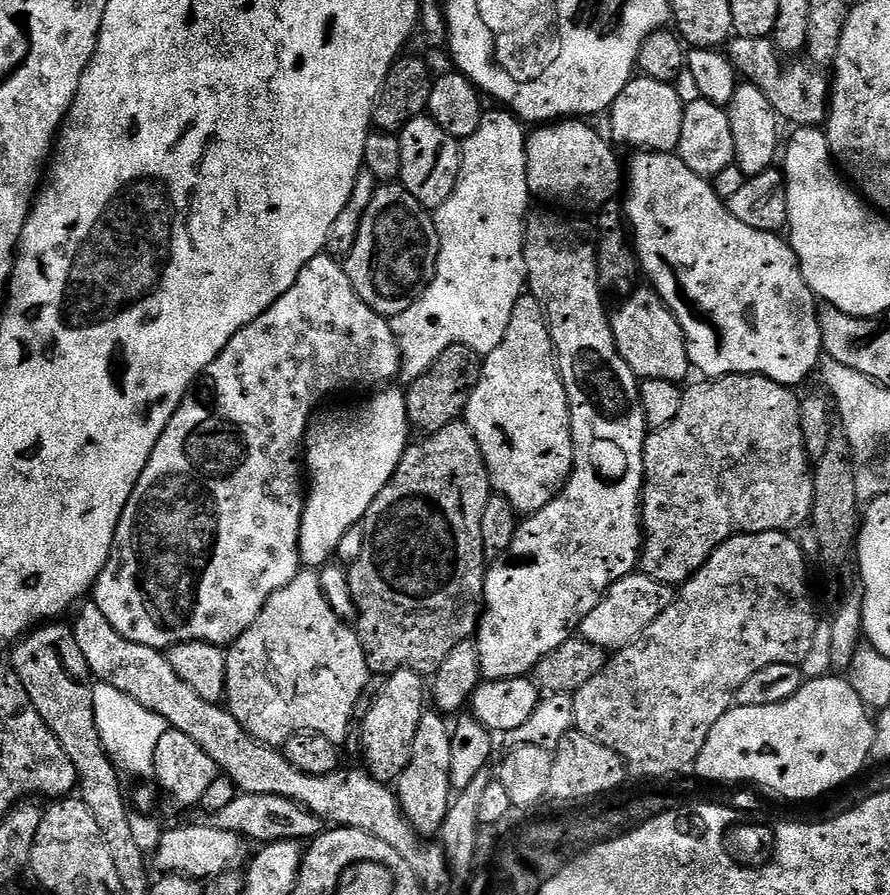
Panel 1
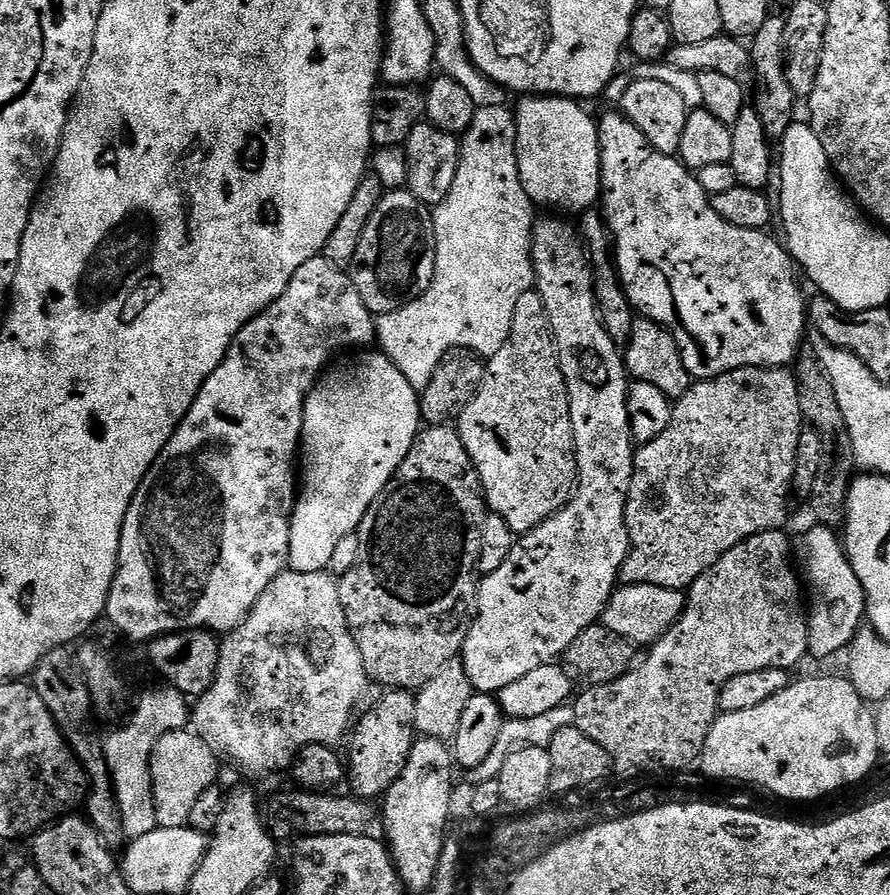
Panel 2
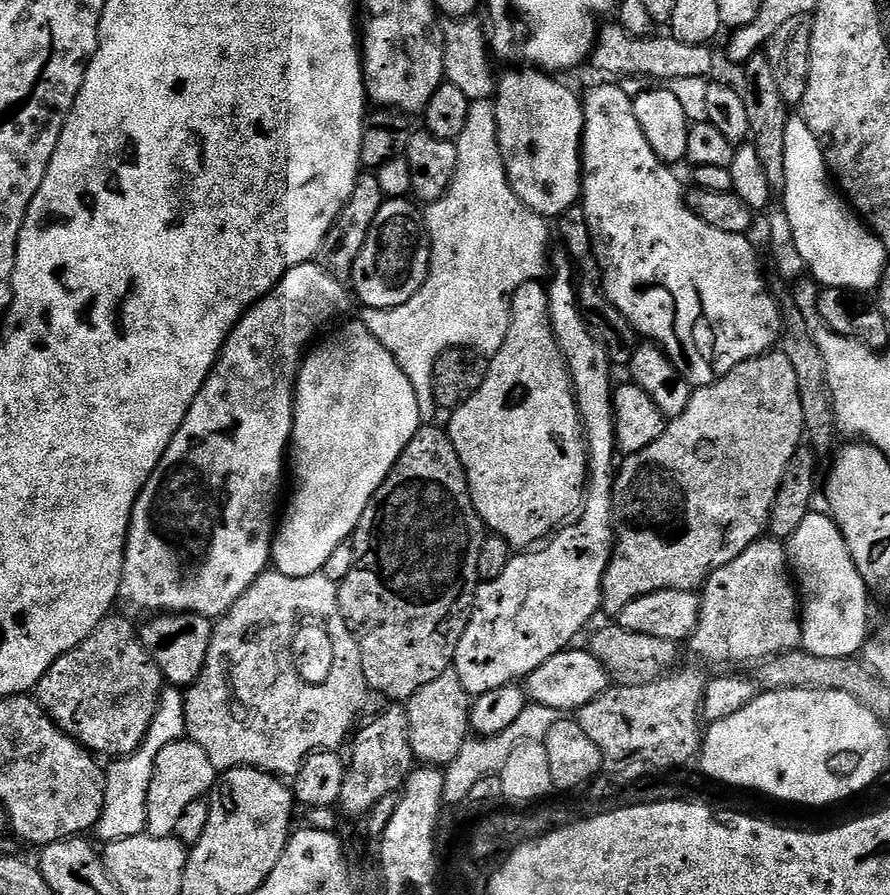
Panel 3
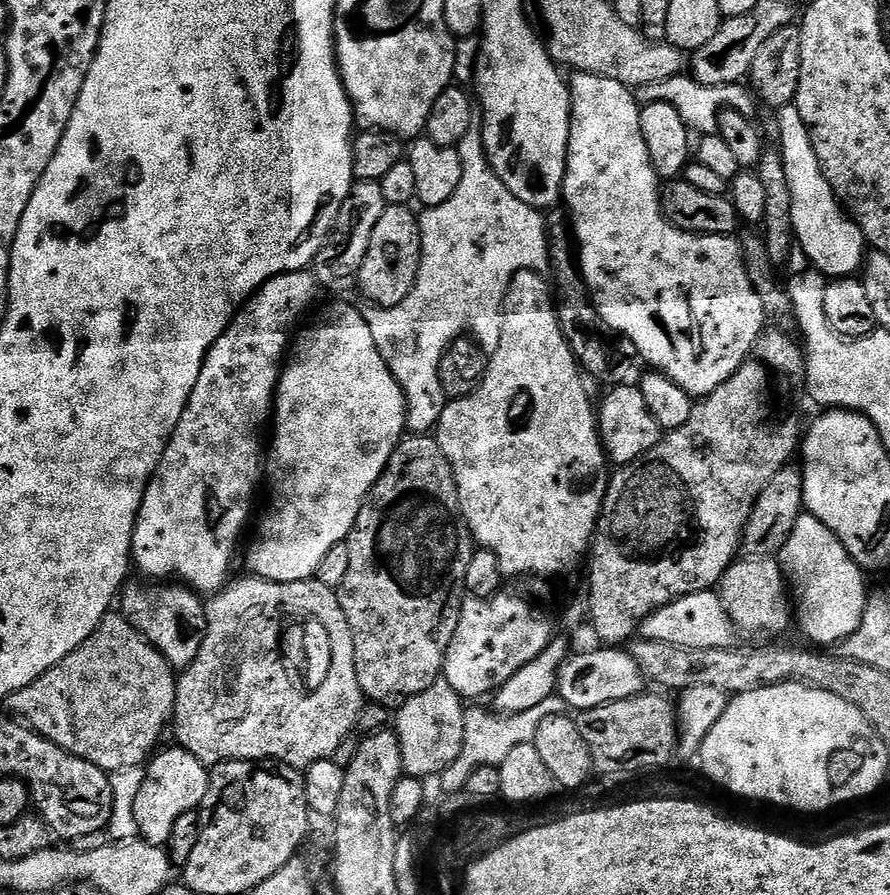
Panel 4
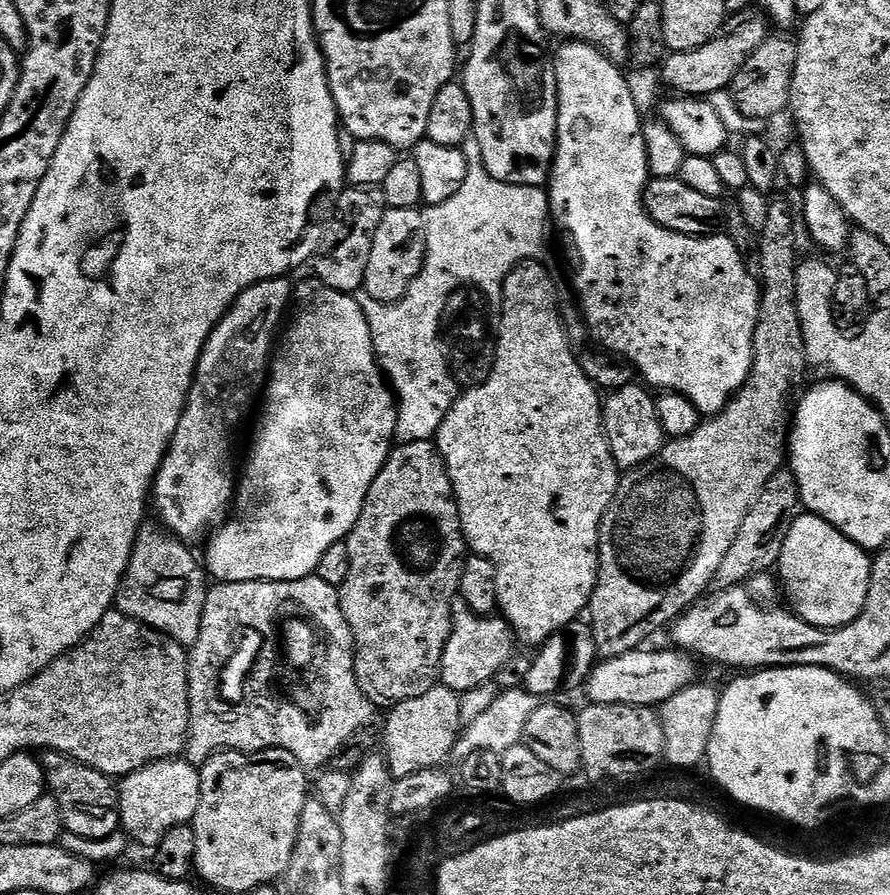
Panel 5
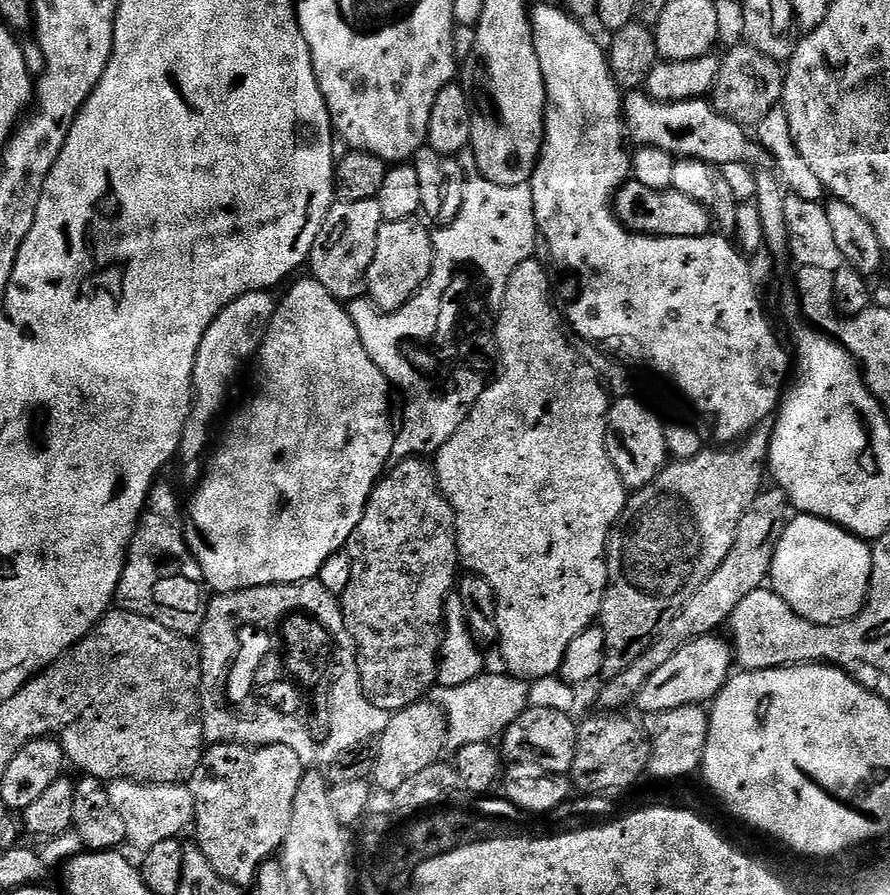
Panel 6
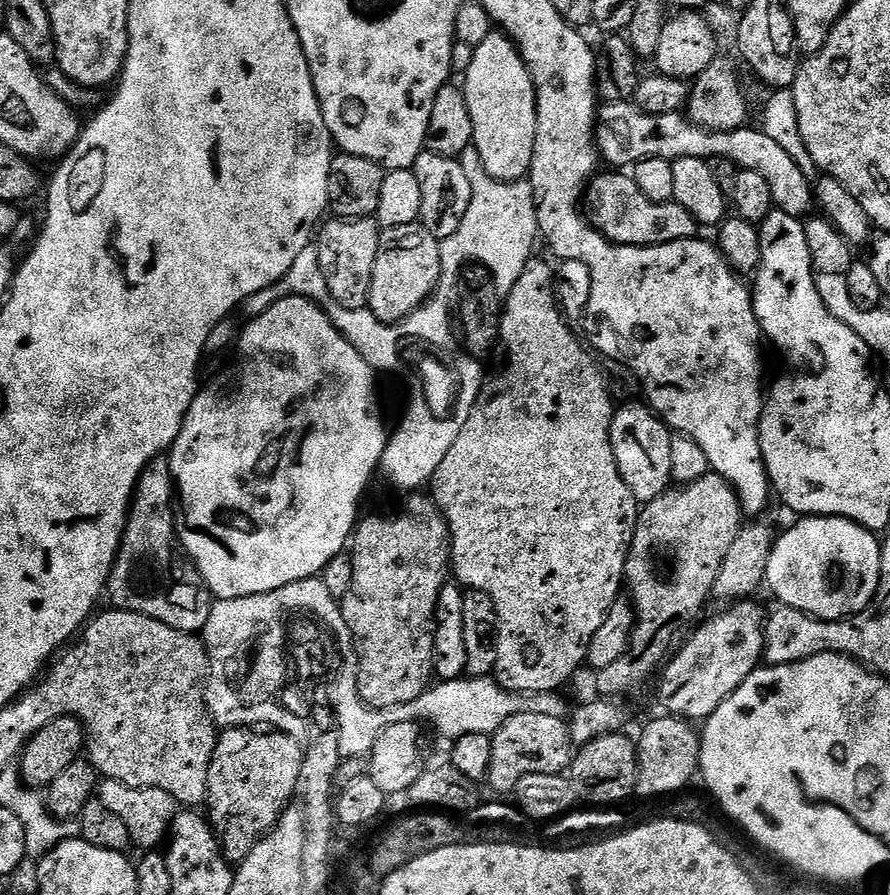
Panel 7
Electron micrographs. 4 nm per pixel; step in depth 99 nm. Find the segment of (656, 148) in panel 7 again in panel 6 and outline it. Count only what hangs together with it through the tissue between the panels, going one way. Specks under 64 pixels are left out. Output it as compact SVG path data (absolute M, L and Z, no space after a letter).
M628 90L623 93L622 107L624 110L624 122L627 135L633 145L645 148L661 148L669 152L674 158L695 158L703 164L723 166L730 162L743 162L756 170L764 170L773 163L773 156L760 143L757 143L751 135L746 133L745 125L736 124L730 118L716 111L707 99L683 100L682 102L658 102L650 98L643 90Z

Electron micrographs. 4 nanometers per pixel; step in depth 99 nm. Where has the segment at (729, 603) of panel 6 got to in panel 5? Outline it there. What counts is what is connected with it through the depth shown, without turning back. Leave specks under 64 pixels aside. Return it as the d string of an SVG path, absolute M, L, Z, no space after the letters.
M781 470L766 482L764 492L758 494L758 502L750 506L750 514L746 514L738 535L734 537L734 546L722 558L722 566L718 566L718 574L714 581L720 590L738 588L747 585L756 576L771 573L779 565L782 546L788 537L788 531L798 513L801 511L800 491L796 488L796 479L791 470Z

